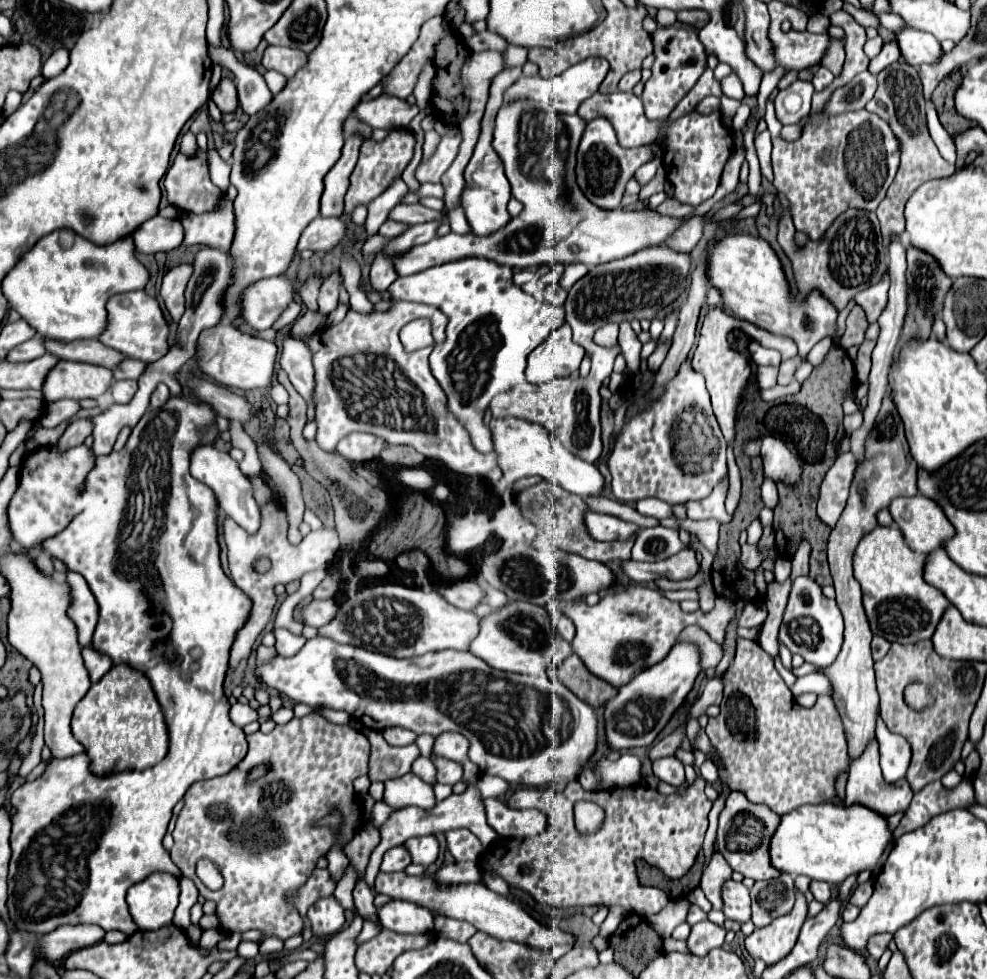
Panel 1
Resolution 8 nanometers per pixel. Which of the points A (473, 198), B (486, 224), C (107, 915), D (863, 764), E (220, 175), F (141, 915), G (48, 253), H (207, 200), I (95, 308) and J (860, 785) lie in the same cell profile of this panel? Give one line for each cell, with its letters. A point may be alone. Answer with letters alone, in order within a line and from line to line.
A B
C
D J
E
F
G I
H

